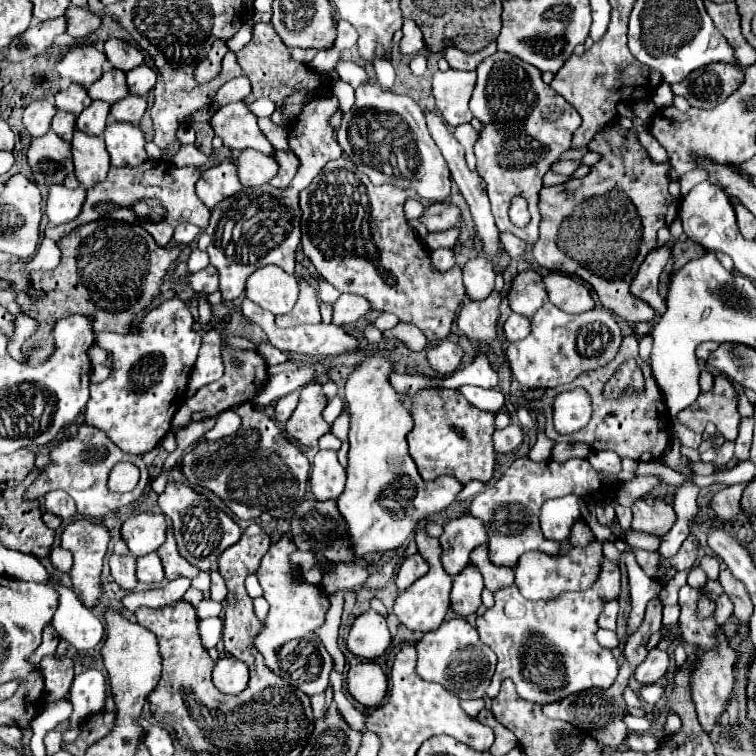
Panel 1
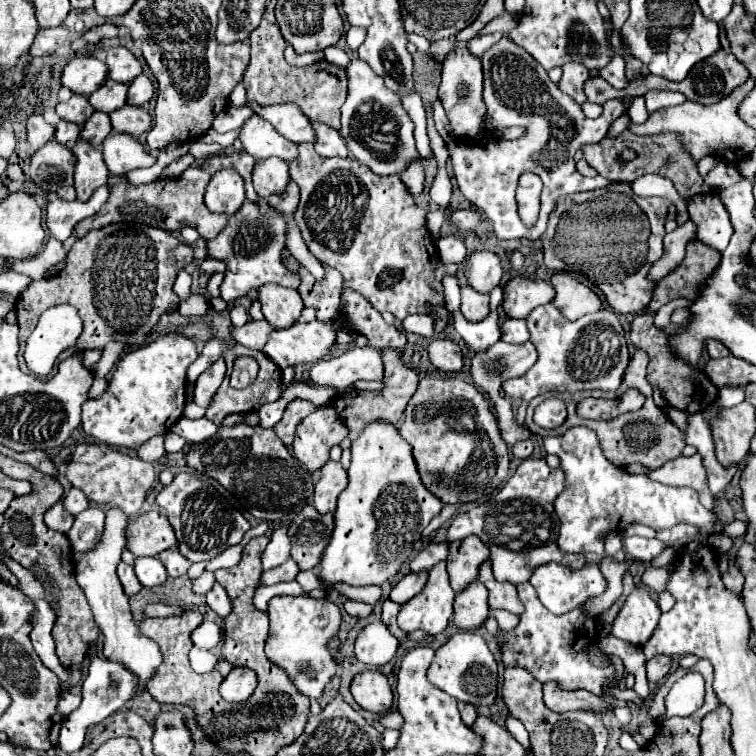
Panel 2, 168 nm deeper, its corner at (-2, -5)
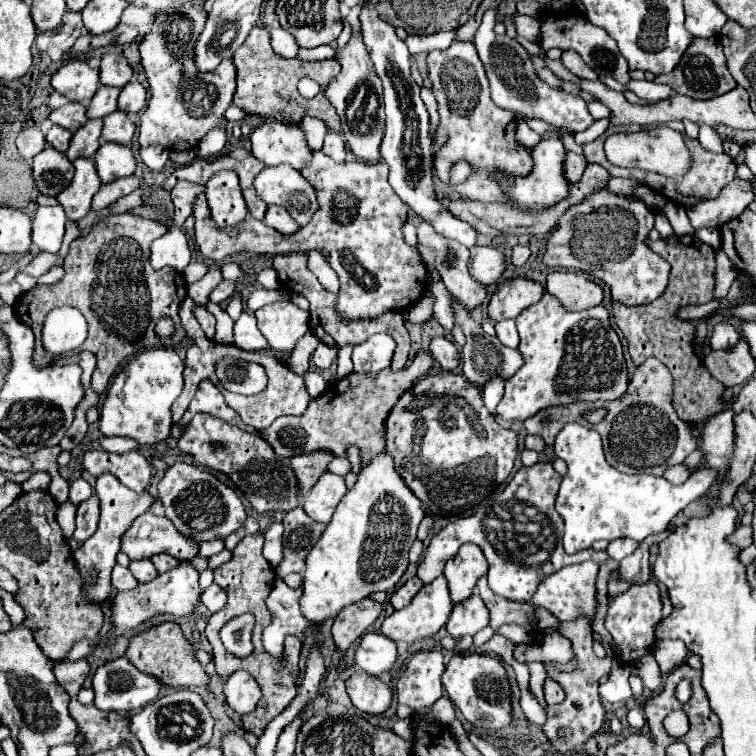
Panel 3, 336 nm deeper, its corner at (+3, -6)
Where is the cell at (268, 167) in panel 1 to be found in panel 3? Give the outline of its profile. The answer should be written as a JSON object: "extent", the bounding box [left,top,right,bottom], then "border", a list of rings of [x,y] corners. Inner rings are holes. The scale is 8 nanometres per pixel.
{"extent":[255,165,317,225],"border":[[[287,165],[265,167],[255,177],[255,191],[265,203],[283,205],[299,225],[307,225],[317,209],[315,189],[297,169]]]}

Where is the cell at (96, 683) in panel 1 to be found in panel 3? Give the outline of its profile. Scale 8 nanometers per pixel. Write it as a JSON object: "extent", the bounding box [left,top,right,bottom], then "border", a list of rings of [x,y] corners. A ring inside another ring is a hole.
{"extent":[91,657,161,713],"border":[[[127,657],[113,659],[113,661],[107,661],[105,665],[97,667],[97,671],[93,673],[91,685],[93,685],[93,691],[95,691],[95,701],[93,701],[95,707],[99,707],[101,711],[117,711],[117,713],[135,711],[139,707],[145,707],[147,703],[151,703],[157,697],[159,687],[161,687],[155,677],[137,671],[129,663]]]}

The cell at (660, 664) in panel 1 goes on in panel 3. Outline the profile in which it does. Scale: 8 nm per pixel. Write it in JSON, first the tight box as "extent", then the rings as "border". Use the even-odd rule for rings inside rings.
{"extent":[651,639,687,675],"border":[[[667,639],[667,641],[657,641],[651,649],[651,653],[655,655],[655,661],[661,669],[663,675],[671,673],[677,665],[683,663],[683,659],[687,657],[687,647],[683,641],[679,639]]]}

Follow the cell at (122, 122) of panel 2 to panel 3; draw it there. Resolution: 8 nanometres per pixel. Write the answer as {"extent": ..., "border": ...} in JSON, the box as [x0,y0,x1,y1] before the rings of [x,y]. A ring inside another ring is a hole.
{"extent":[103,111,135,145],"border":[[[115,111],[107,117],[103,117],[103,141],[111,141],[111,143],[121,143],[121,145],[131,145],[131,139],[135,135],[135,123],[129,119],[127,113],[123,111]]]}

